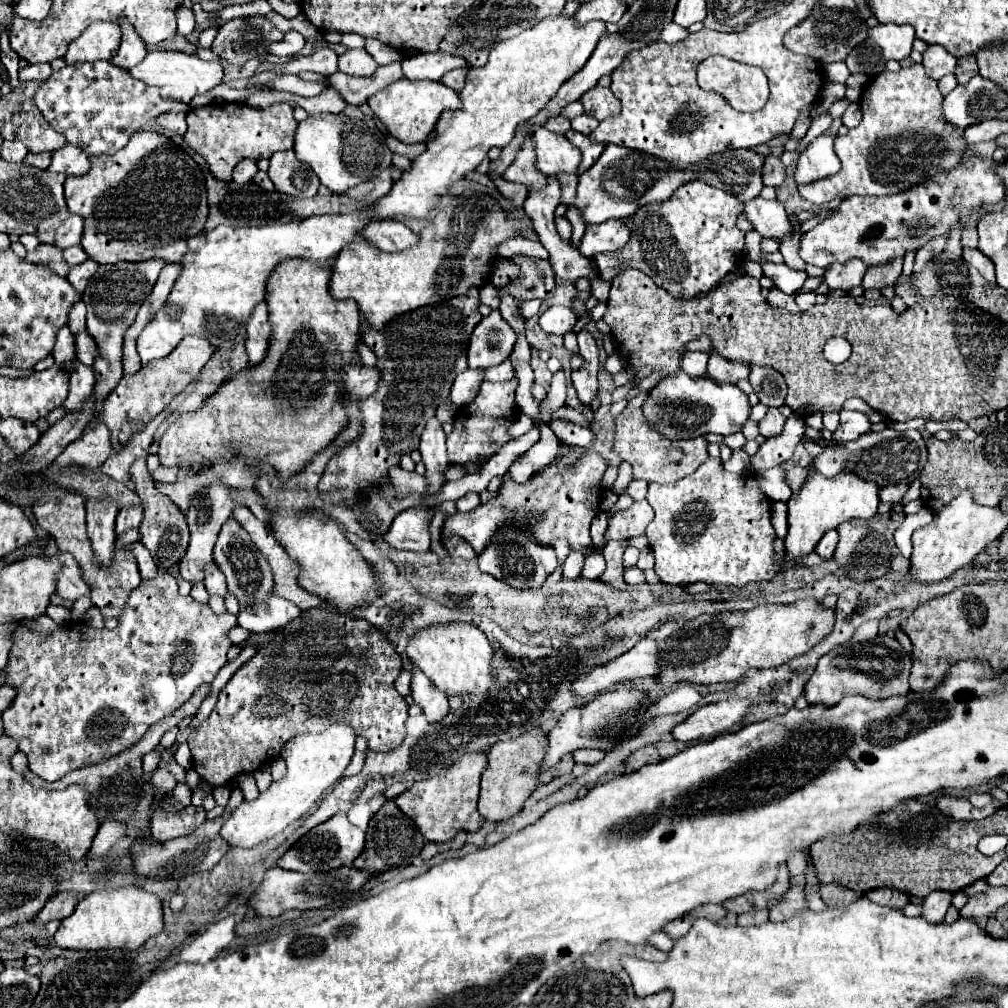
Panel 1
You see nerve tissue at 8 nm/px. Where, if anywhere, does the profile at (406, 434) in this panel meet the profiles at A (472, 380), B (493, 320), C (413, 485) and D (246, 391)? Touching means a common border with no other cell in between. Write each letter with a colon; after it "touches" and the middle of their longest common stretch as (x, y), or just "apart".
A: touches (453, 381)
B: touches (469, 341)
C: touches (390, 467)
D: touches (359, 329)

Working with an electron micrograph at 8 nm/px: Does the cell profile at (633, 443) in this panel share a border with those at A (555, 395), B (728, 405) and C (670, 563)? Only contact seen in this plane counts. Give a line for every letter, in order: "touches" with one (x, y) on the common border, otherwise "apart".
A: apart
B: touches (658, 431)
C: touches (682, 477)

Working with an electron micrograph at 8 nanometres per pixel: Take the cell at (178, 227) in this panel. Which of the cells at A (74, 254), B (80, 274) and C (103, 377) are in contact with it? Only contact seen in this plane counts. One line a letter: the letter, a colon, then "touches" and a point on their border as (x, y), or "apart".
A: touches (83, 250)
B: touches (94, 260)
C: touches (133, 261)

